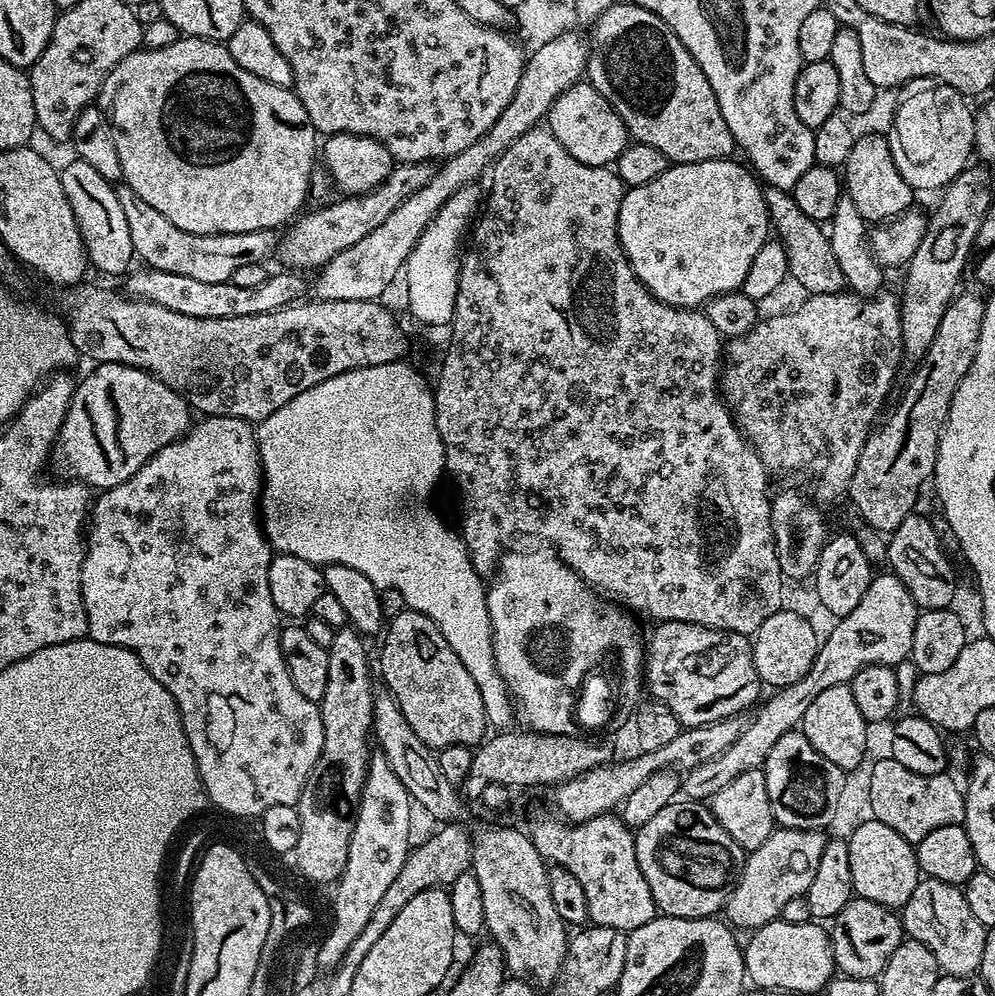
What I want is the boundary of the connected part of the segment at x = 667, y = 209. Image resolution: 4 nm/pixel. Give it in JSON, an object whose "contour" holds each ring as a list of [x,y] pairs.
{"contour":[[[725,158],[672,164],[654,182],[625,191],[618,210],[618,238],[634,274],[655,300],[675,308],[696,310],[715,296],[743,289],[754,254],[769,239],[770,221],[761,181],[743,163],[734,161]]]}

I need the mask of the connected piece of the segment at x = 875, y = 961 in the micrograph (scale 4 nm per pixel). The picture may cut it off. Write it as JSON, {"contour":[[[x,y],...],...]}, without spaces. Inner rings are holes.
{"contour":[[[859,898],[852,899],[831,921],[830,935],[837,969],[854,979],[868,980],[879,977],[886,962],[890,962],[890,954],[906,939],[901,917],[893,909]]]}

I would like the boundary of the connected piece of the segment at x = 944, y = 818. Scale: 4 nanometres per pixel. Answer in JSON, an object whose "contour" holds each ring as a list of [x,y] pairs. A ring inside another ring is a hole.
{"contour":[[[877,760],[870,770],[870,805],[873,819],[898,830],[913,846],[922,842],[930,830],[938,826],[954,826],[964,822],[964,793],[948,774],[914,774],[902,762]]]}

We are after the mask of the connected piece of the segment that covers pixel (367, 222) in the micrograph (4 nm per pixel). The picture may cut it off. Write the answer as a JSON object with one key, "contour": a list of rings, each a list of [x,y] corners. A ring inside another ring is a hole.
{"contour":[[[397,163],[383,184],[379,184],[373,192],[364,192],[361,196],[345,195],[344,200],[337,204],[330,204],[321,212],[310,212],[306,216],[301,215],[293,219],[287,225],[285,236],[281,235],[278,240],[278,257],[285,269],[305,270],[314,268],[320,270],[325,264],[340,251],[354,246],[366,235],[374,230],[374,226],[382,226],[382,221],[389,215],[414,190],[422,190],[426,182],[430,182],[434,171],[431,163],[427,164],[401,164]],[[304,216],[304,217],[303,217]],[[301,219],[301,220],[300,220]]]}

